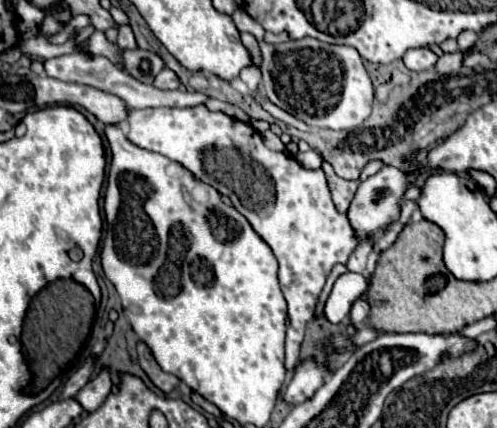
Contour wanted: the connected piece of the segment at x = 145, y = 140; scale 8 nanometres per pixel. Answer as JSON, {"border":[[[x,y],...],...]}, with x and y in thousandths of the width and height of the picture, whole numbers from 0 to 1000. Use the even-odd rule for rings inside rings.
{"border":[[[412,248],[268,257],[268,262],[260,262],[260,318],[256,322],[280,346],[328,360],[340,374],[352,374],[352,379],[368,383],[400,421],[425,430],[449,458],[461,458],[473,491],[485,495],[501,514],[509,537],[545,575],[545,584],[549,584],[549,593],[557,598],[557,612],[561,612],[565,682],[569,682],[569,692],[573,692],[573,701],[581,710],[581,752],[586,752],[586,762],[577,766],[573,860],[590,864],[598,855],[598,841],[602,841],[602,818],[606,818],[614,762],[630,743],[638,696],[642,696],[642,687],[646,687],[646,678],[654,668],[654,654],[658,654],[666,626],[674,617],[698,617],[702,593],[726,565],[726,556],[710,537],[698,500],[690,500],[690,495],[682,495],[674,486],[654,402],[646,393],[638,393],[638,397],[610,393],[586,364],[577,369],[569,355],[541,350],[529,336],[521,308],[505,290],[473,280],[473,276],[449,266],[449,262],[421,262]],[[412,355],[425,355],[421,397],[416,397]]]}

